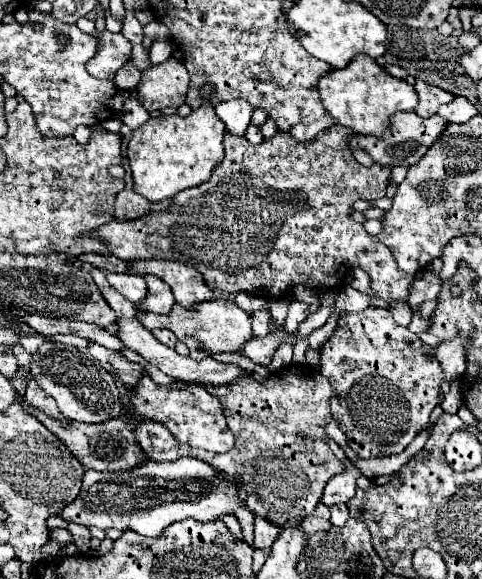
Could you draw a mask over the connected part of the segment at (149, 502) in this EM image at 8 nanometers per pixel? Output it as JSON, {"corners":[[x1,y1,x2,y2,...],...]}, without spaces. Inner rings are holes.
{"corners":[[178,459,174,463,154,463,154,461,146,461,142,463,142,467,134,467,134,471,94,471,94,469,86,469,84,479,82,479,82,489,80,495,76,497,74,503,70,503,64,511,62,511,62,519,68,523,78,523,84,527,98,527,102,531,114,527,120,531,132,529,140,535,146,537,158,537,162,533,164,527,176,523,176,521,184,521,188,517,196,519,196,521,214,521,214,519,222,519,224,515,234,515,240,521,242,527,242,535,246,543,252,543,254,539,254,515,250,515,250,511,240,503,238,499,238,491,230,481,222,481,216,477,216,471,212,471,210,465,206,465,200,459]]}

